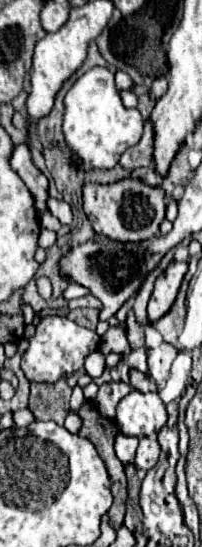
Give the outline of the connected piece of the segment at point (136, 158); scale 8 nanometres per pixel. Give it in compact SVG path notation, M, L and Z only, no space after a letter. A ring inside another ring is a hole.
M145 123L145 131L143 131L143 137L137 145L129 147L129 151L123 153L121 157L121 165L125 169L137 169L137 167L147 167L148 169L155 172L157 177L162 177L156 172L155 167L152 163L153 159L153 123Z

